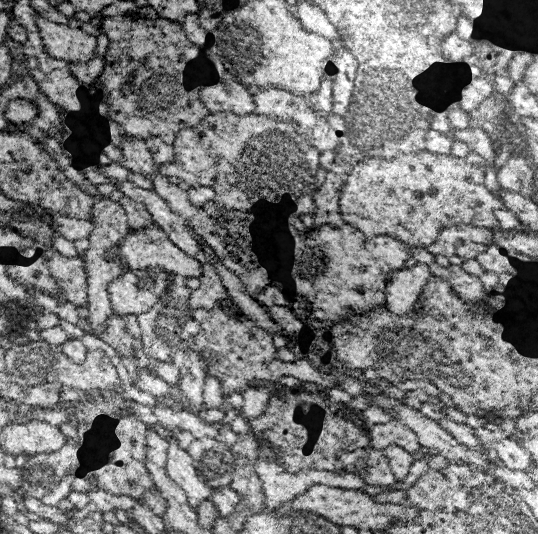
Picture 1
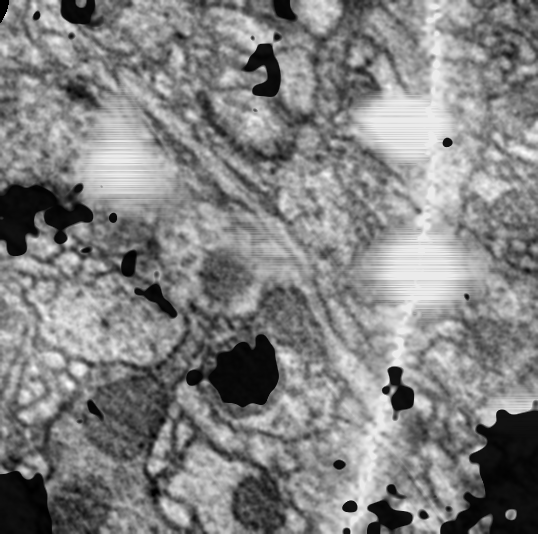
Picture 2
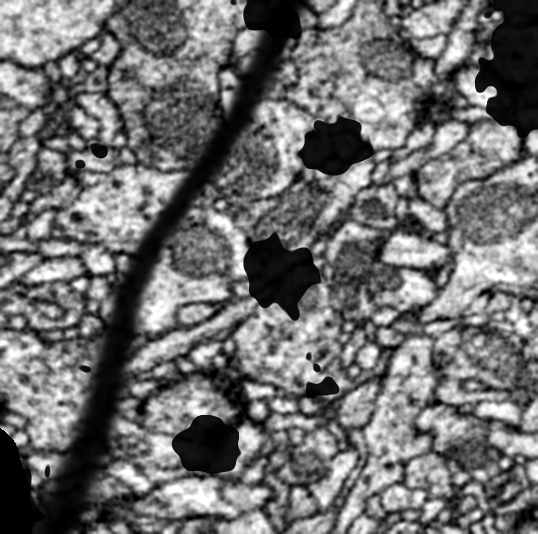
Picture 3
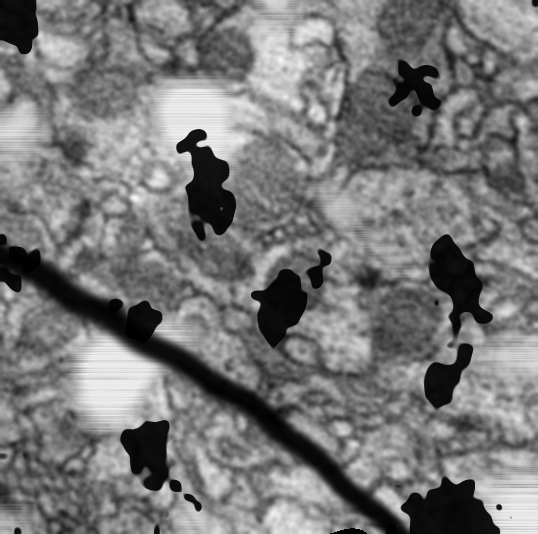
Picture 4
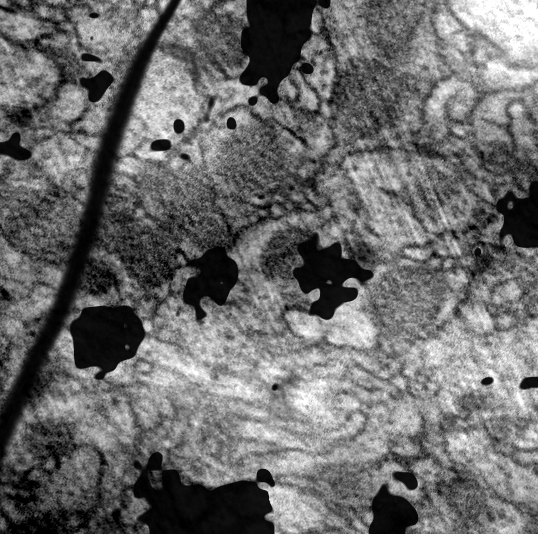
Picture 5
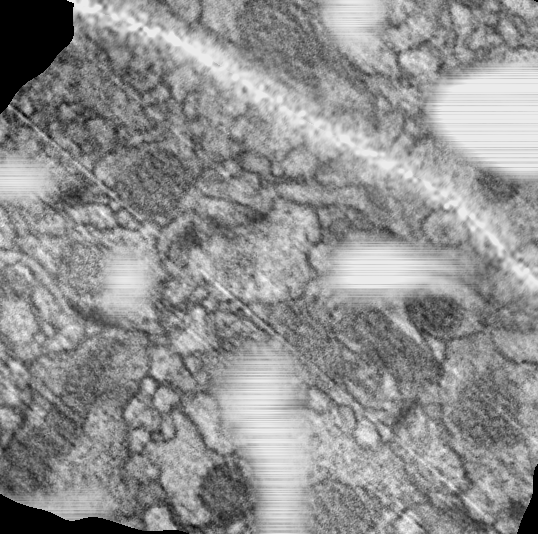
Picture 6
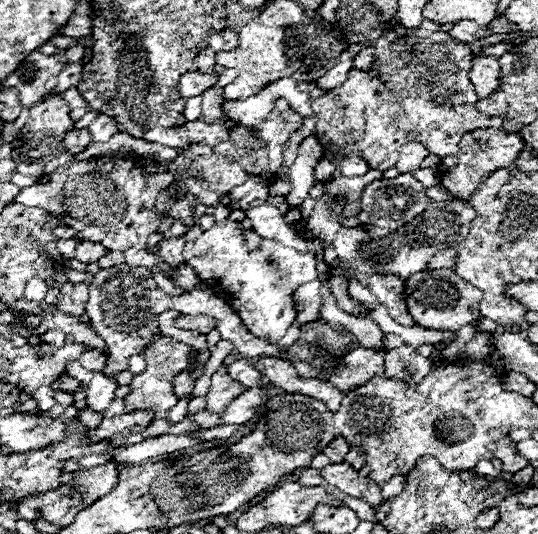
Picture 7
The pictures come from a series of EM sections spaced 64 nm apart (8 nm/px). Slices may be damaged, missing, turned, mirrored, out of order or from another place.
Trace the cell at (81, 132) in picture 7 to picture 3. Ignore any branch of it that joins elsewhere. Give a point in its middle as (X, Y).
(61, 196)

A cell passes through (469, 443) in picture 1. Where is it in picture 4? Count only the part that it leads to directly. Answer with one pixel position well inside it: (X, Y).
(511, 459)

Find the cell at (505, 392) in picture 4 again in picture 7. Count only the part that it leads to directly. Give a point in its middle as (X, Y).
(33, 367)

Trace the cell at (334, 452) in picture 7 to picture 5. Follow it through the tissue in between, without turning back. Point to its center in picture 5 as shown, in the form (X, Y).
(197, 422)

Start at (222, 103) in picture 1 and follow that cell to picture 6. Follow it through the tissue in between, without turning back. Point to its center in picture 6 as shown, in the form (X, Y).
(202, 408)

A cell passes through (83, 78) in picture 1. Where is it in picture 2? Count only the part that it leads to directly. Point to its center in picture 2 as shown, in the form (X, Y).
(419, 486)

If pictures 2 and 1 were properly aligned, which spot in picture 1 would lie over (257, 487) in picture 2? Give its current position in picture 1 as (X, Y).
(240, 61)

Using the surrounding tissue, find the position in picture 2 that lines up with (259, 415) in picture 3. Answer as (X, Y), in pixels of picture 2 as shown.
(306, 127)

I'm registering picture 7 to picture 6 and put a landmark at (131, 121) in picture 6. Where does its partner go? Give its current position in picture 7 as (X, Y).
(76, 350)

